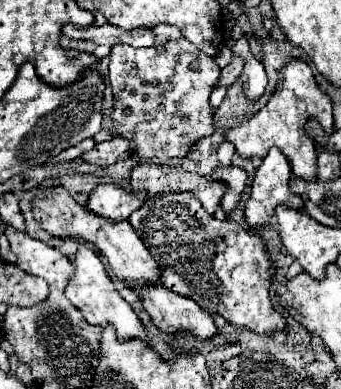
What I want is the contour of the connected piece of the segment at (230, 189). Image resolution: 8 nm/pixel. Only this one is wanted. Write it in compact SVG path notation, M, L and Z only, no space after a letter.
M229 166L229 168L215 168L215 172L211 176L227 184L227 192L221 200L221 208L227 214L233 212L235 206L239 204L239 200L241 200L241 194L243 194L245 186L247 186L247 172L237 168L237 166Z

